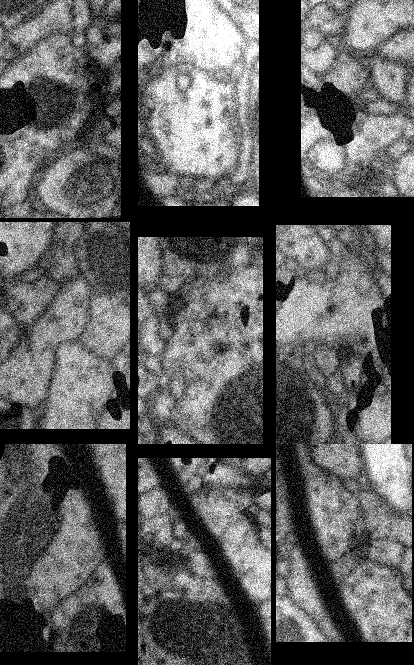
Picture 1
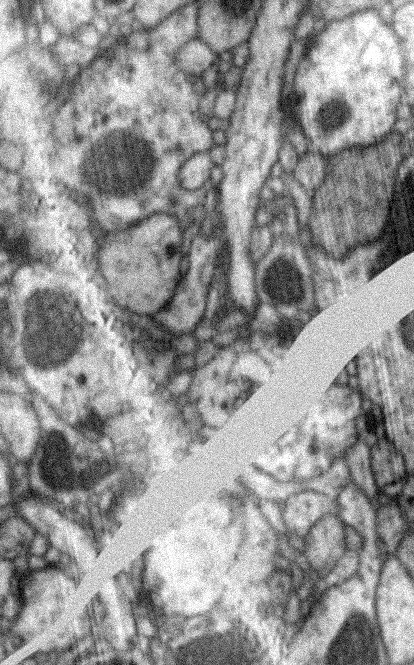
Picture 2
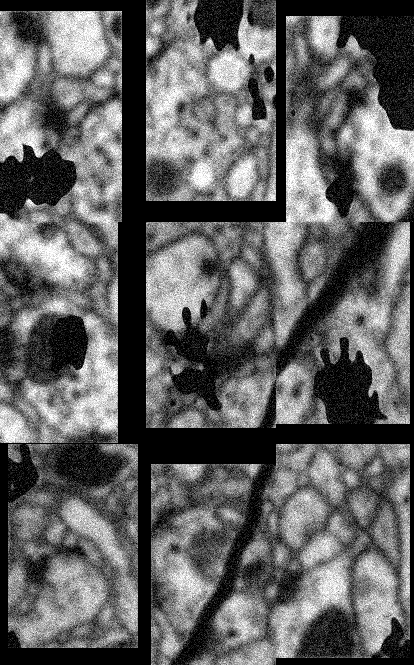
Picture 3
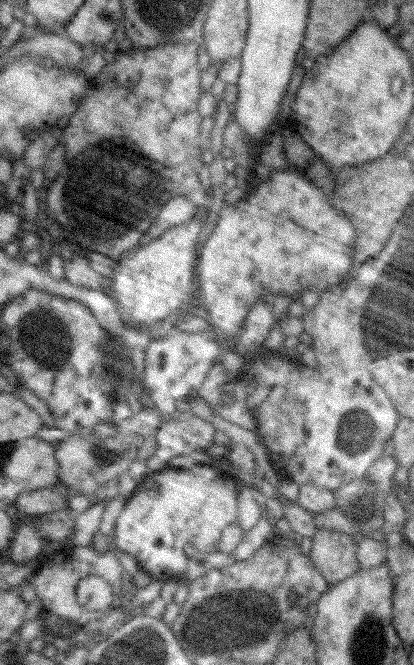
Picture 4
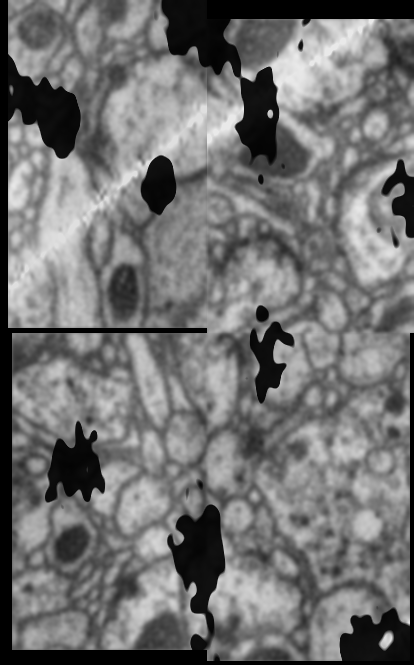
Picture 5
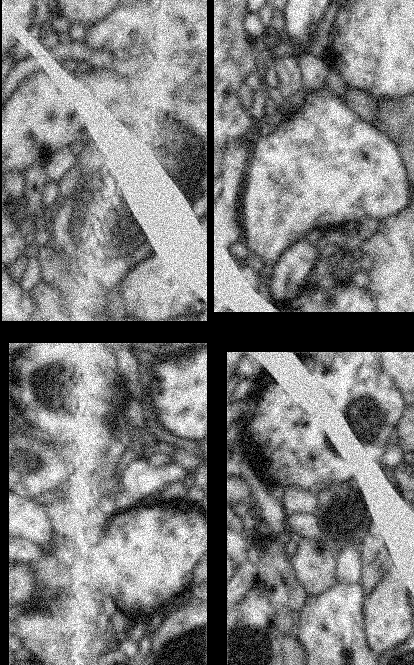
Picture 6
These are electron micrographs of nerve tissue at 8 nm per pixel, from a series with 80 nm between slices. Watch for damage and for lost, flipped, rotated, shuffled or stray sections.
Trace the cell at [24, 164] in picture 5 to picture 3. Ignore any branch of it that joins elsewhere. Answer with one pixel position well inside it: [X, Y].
[239, 181]

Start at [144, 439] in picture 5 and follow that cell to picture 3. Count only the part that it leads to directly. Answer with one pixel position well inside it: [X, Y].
[324, 470]

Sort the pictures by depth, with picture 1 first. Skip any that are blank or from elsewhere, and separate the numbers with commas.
1, 6, 4, 2, 3, 5

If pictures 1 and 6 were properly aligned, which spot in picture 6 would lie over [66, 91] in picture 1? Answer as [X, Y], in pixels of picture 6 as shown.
[44, 375]

